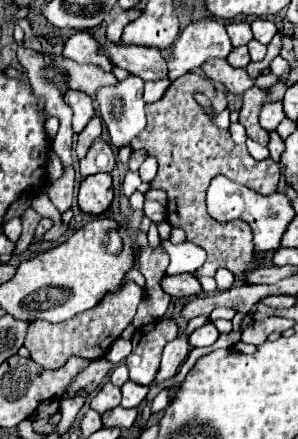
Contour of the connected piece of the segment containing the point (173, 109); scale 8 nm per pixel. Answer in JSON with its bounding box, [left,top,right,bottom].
[132,73,280,277]

